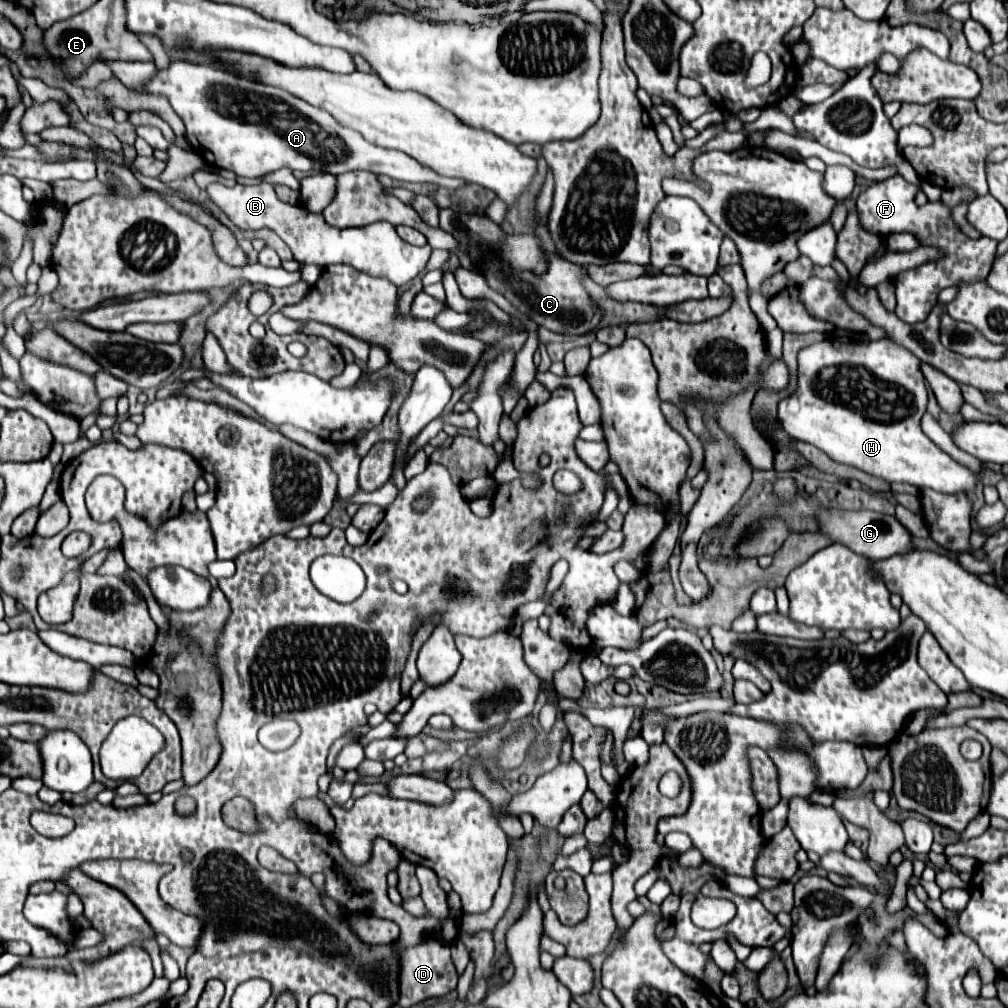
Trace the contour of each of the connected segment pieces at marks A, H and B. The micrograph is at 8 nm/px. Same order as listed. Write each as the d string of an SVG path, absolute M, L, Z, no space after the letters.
M172 61L166 71L158 71L158 75L152 79L152 83L148 85L148 93L162 93L168 97L172 109L182 117L186 125L188 143L208 165L234 171L238 177L258 179L284 167L290 171L330 173L330 175L366 169L376 175L388 175L392 179L408 181L408 183L430 183L444 189L458 189L462 185L460 179L436 175L436 171L416 163L416 159L410 159L402 151L382 149L378 145L368 143L358 131L340 127L340 123L336 123L336 119L332 119L332 115L328 115L328 111L324 111L322 107L312 107L310 103L304 103L304 99L284 89L256 83L244 77L234 77L234 75L216 71L212 67Z
M830 337L804 347L798 353L798 365L798 389L778 405L778 417L790 437L822 449L838 463L852 465L888 483L910 483L918 489L934 489L946 495L972 493L976 489L978 475L934 445L920 427L928 393L920 371L922 363L910 351L890 339L844 343Z
M210 183L206 187L210 199L230 217L234 225L240 229L274 229L284 243L292 249L294 259L298 263L316 263L320 267L328 267L334 263L348 263L356 267L358 271L364 271L366 275L382 277L392 281L394 285L406 285L410 283L426 265L432 247L412 247L404 243L396 235L396 227L384 221L364 225L364 227L352 227L352 229L336 229L330 227L320 213L308 213L304 205L288 205L280 201L268 183L260 185L234 185L226 187L222 183Z

